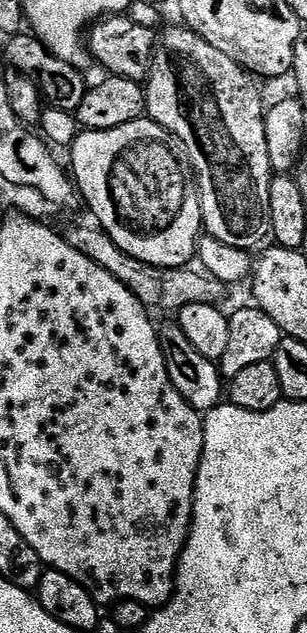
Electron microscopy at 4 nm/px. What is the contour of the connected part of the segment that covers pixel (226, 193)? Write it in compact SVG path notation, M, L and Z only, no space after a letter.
M181 24L176 25L169 27L166 25L160 31L162 34L159 34L153 47L153 57L149 64L147 81L144 83L145 108L148 117L175 135L185 145L185 150L189 153L189 160L193 172L197 175L197 186L201 190L201 221L203 223L204 233L228 246L234 246L240 250L252 251L254 249L253 246L259 245L265 237L267 239L270 237L273 228L271 224L271 192L269 189L273 183L275 173L271 160L268 158L267 132L265 131L267 102L261 99L261 90L257 87L259 82L254 75L250 74L248 70L243 69L235 60L231 60L231 56L219 52L219 48L207 44L207 40L203 40L203 36L199 36L194 30L190 30Z

